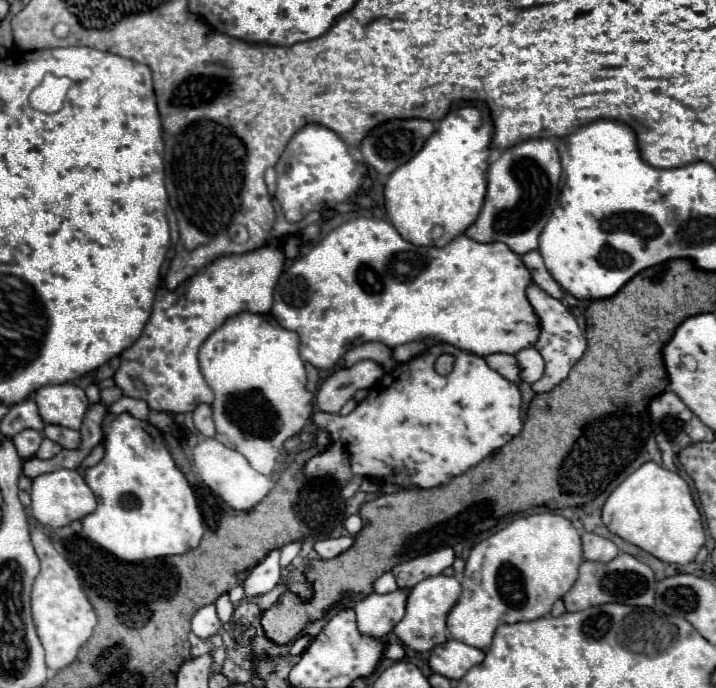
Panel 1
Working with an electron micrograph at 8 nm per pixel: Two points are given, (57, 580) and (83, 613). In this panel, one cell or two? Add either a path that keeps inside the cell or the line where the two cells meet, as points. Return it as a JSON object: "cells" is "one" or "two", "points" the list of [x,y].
{"cells":"one","points":[[60,601]]}

